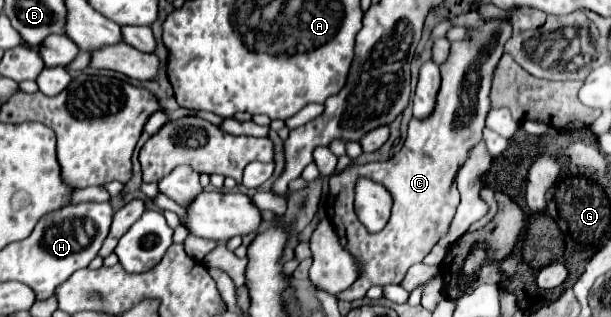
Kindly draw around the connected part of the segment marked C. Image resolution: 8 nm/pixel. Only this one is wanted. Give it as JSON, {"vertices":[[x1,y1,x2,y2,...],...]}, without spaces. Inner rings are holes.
{"vertices":[[486,21,486,25,480,31,470,29,470,35,468,35,466,41,452,43,450,57,440,67,442,87,440,87,438,97,436,97,436,109,424,121,418,121,418,119,410,121,408,137,404,141,404,147,400,149,400,153,396,153,388,161,366,163,366,165,360,165,360,167,348,167,342,173,330,177,330,181,328,181,330,195,328,195,328,201,326,201,326,215,332,221,332,225,336,227,342,247,346,247,346,251,350,251,362,263,360,279,350,289,338,293,336,299,342,299,342,301,344,299,362,299,372,285,400,283,404,279,408,267,412,267,414,263,422,263,422,259,432,251,432,247,440,241,440,237,446,235,446,231,450,229,456,207,460,203,460,195,458,195,454,179,456,179,458,169,466,161,468,151,478,143,478,139,482,139,484,121,486,121,486,115,490,111,488,93,490,93,492,73,496,69,498,59,504,53,504,43,510,37,510,33,512,33,512,27,506,21],[356,177,368,177,376,183,382,183,394,195,392,217,380,233,368,233,364,229,364,225,358,221,356,213,354,213,352,203,354,203,354,181,356,181]]}

